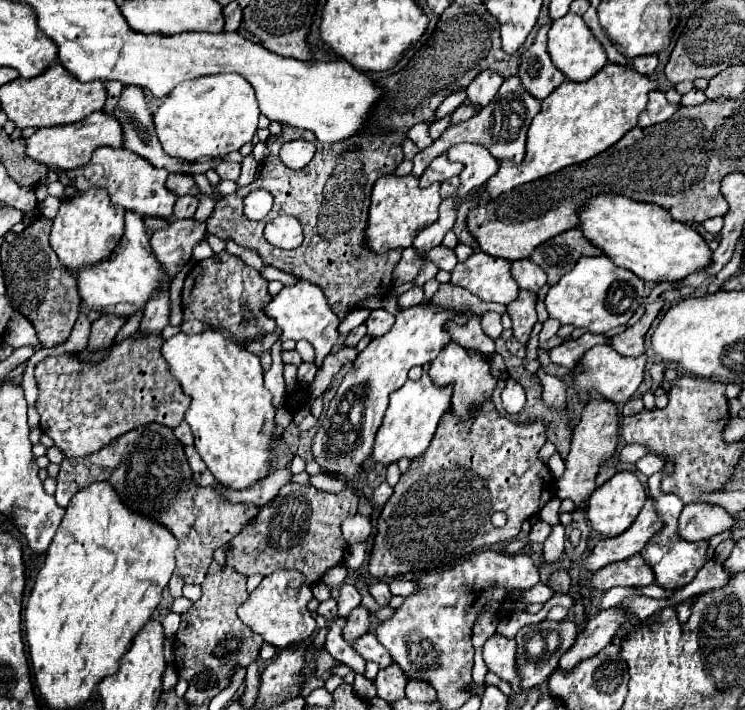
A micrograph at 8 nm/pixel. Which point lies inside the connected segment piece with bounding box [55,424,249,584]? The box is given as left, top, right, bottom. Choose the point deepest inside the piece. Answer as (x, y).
(147, 466)

